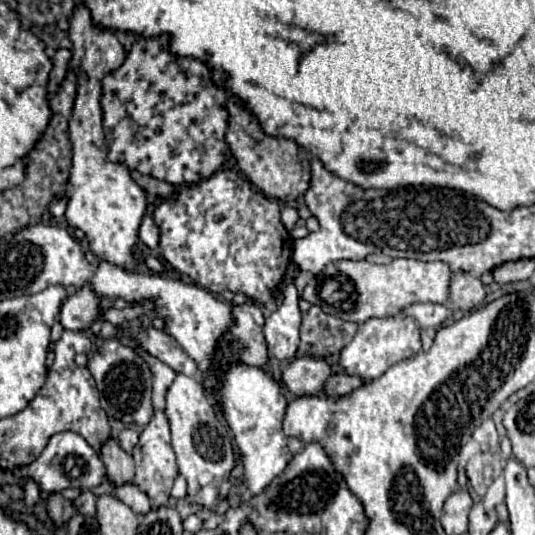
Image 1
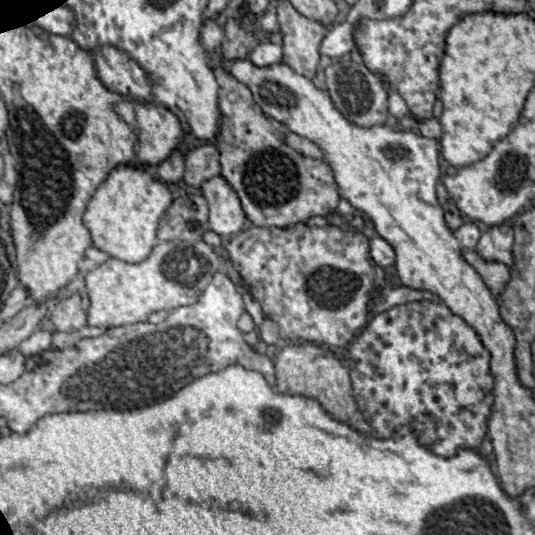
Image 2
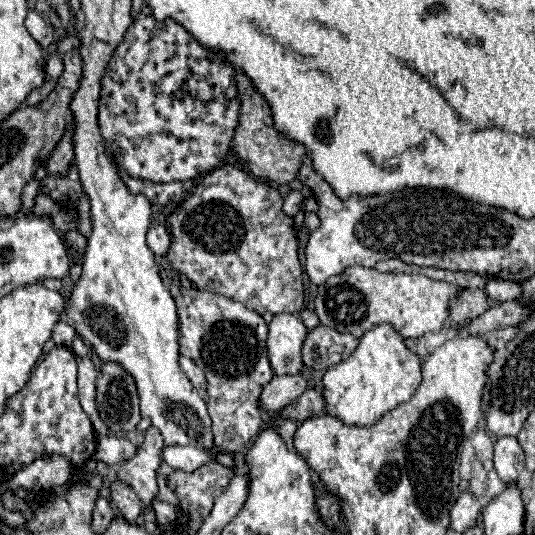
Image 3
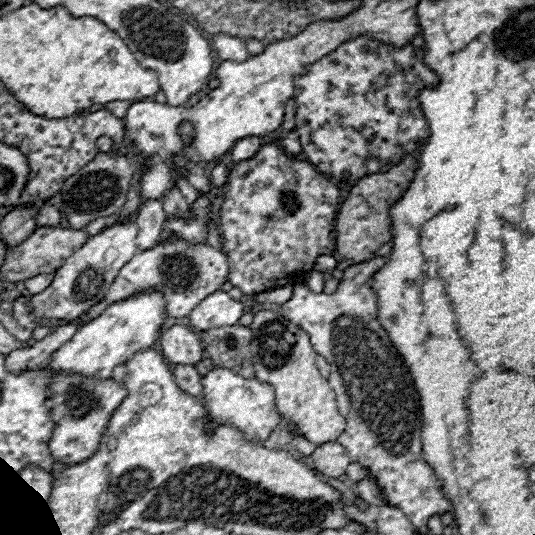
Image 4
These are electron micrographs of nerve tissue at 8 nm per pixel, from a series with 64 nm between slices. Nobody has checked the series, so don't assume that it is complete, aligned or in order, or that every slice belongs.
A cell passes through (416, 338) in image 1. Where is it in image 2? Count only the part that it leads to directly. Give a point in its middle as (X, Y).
(121, 216)

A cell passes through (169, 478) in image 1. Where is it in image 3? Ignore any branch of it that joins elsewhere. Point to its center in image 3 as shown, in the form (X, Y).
(140, 473)

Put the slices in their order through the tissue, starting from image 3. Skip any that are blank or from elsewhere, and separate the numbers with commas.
3, 2, 4, 1

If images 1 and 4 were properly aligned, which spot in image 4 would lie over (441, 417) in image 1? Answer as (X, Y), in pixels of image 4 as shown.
(210, 489)

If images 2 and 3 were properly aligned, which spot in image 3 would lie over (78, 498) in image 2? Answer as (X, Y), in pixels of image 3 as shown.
(532, 129)

